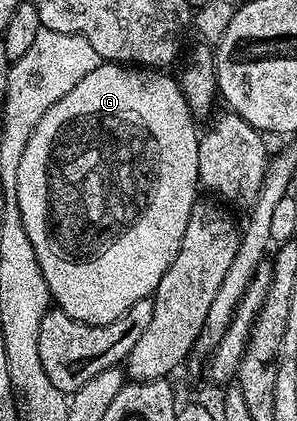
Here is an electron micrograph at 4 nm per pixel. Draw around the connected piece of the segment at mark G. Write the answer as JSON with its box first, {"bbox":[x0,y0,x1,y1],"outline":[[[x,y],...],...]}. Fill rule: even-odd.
{"bbox":[17,63,200,325],"outline":[[[100,63],[73,91],[52,103],[41,116],[32,137],[25,144],[21,155],[20,166],[17,167],[17,201],[20,203],[21,219],[27,232],[37,263],[45,283],[48,285],[50,300],[78,321],[86,325],[104,325],[113,323],[137,299],[145,299],[154,294],[155,288],[161,283],[165,271],[169,271],[169,263],[177,259],[177,251],[181,247],[181,239],[185,239],[185,227],[189,223],[189,215],[193,211],[197,194],[200,192],[199,179],[199,139],[200,130],[195,130],[196,118],[191,116],[185,95],[181,91],[178,80],[170,77],[167,71],[156,71],[151,67],[132,67],[127,63]]]}

